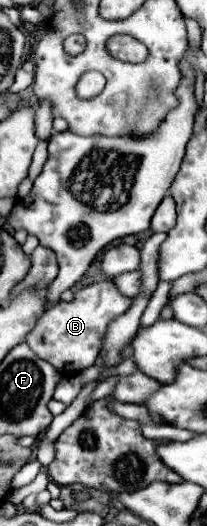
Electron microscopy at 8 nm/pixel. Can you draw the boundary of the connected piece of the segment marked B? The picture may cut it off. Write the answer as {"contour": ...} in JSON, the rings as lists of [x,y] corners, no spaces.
{"contour":[[[111,280],[91,284],[79,290],[73,302],[57,302],[53,308],[49,308],[41,316],[35,330],[27,336],[27,344],[41,360],[55,366],[59,374],[77,374],[95,364],[101,350],[101,338],[105,338],[105,326],[109,326],[117,314],[129,310],[131,302],[133,298],[125,298]]]}

